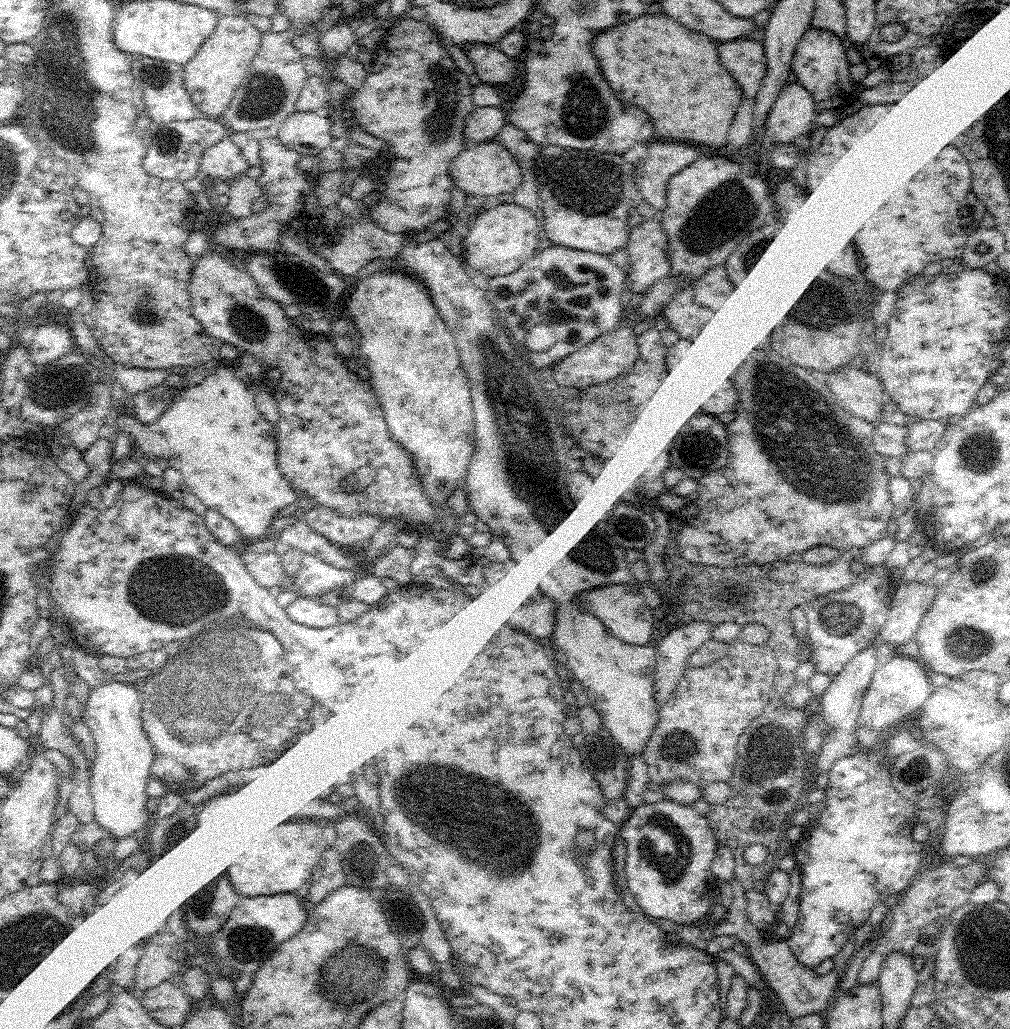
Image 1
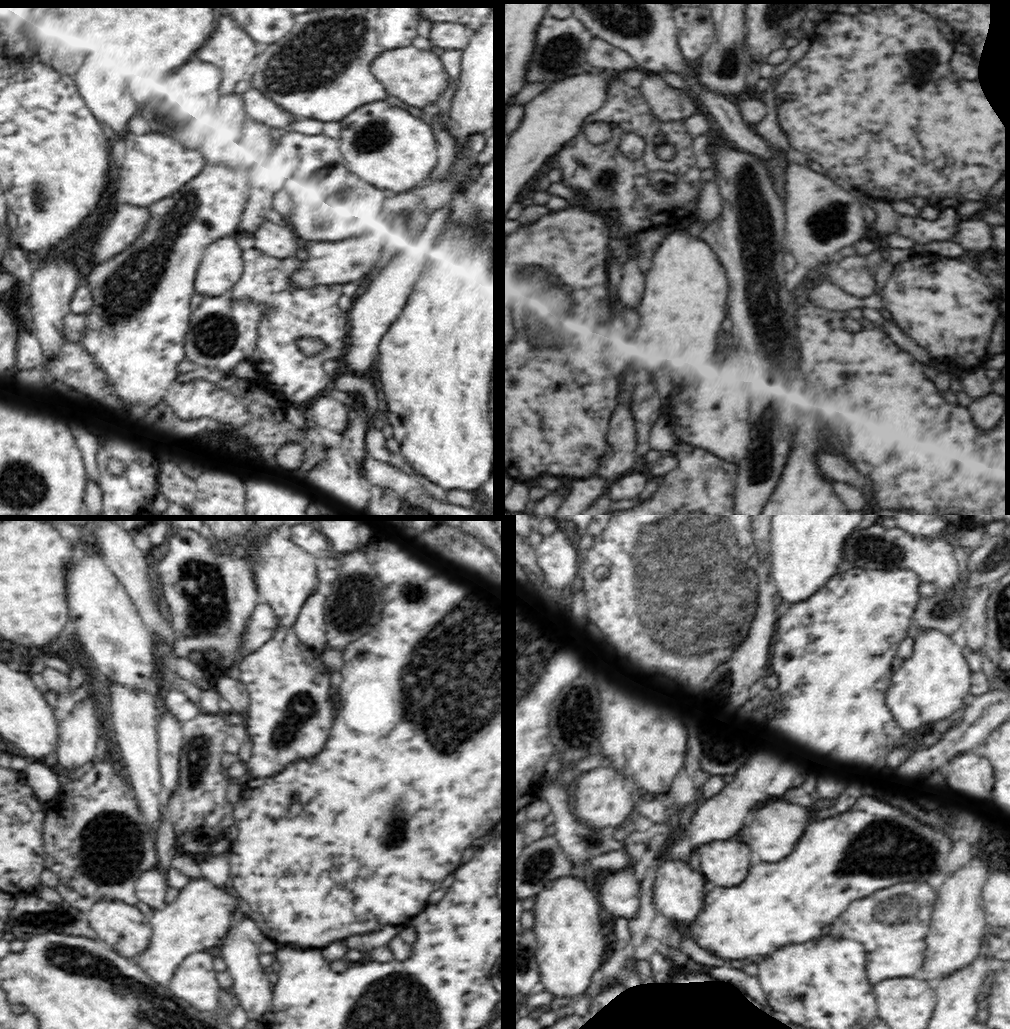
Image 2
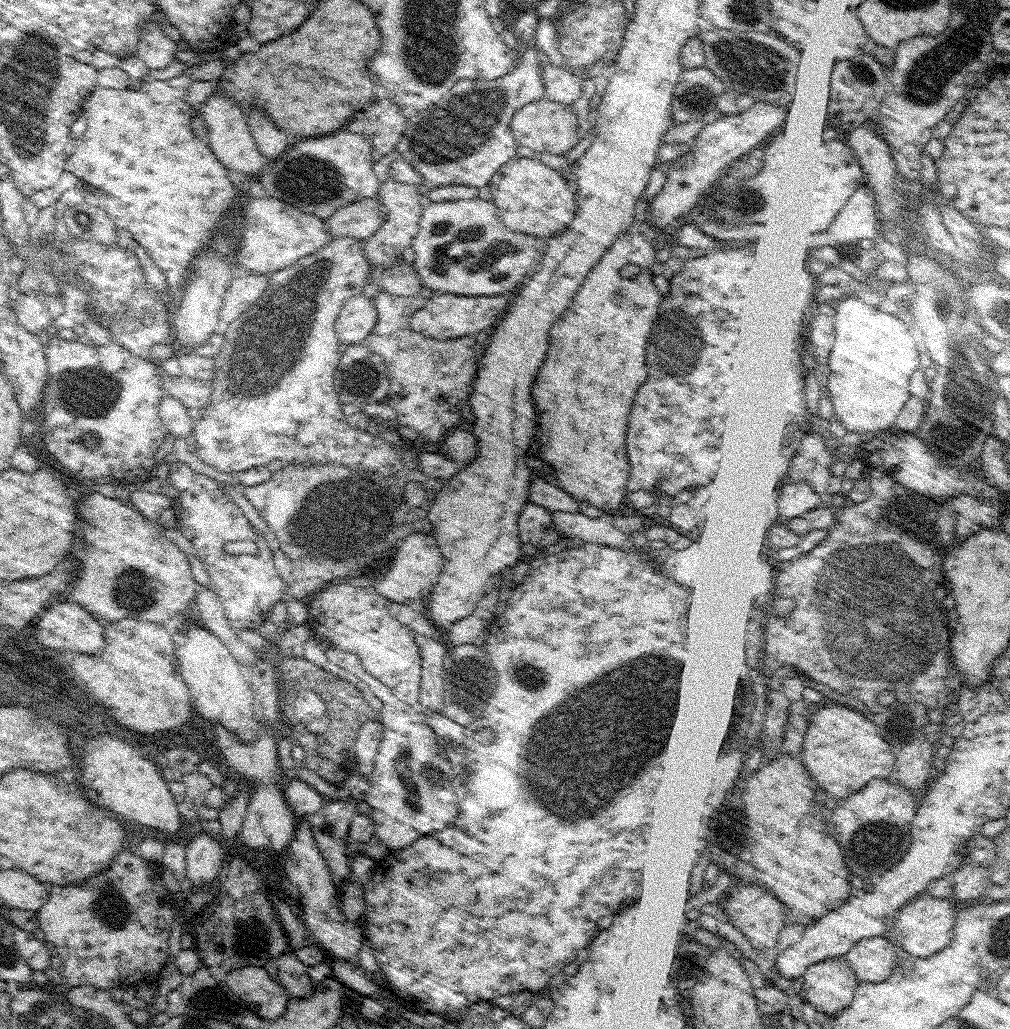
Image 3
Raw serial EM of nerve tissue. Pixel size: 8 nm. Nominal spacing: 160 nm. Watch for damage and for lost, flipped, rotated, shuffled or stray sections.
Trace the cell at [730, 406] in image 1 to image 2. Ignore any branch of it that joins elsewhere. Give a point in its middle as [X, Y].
[222, 267]

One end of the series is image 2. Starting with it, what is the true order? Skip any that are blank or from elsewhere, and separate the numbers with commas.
2, 3, 1

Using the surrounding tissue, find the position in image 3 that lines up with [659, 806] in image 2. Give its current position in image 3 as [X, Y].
[805, 904]

